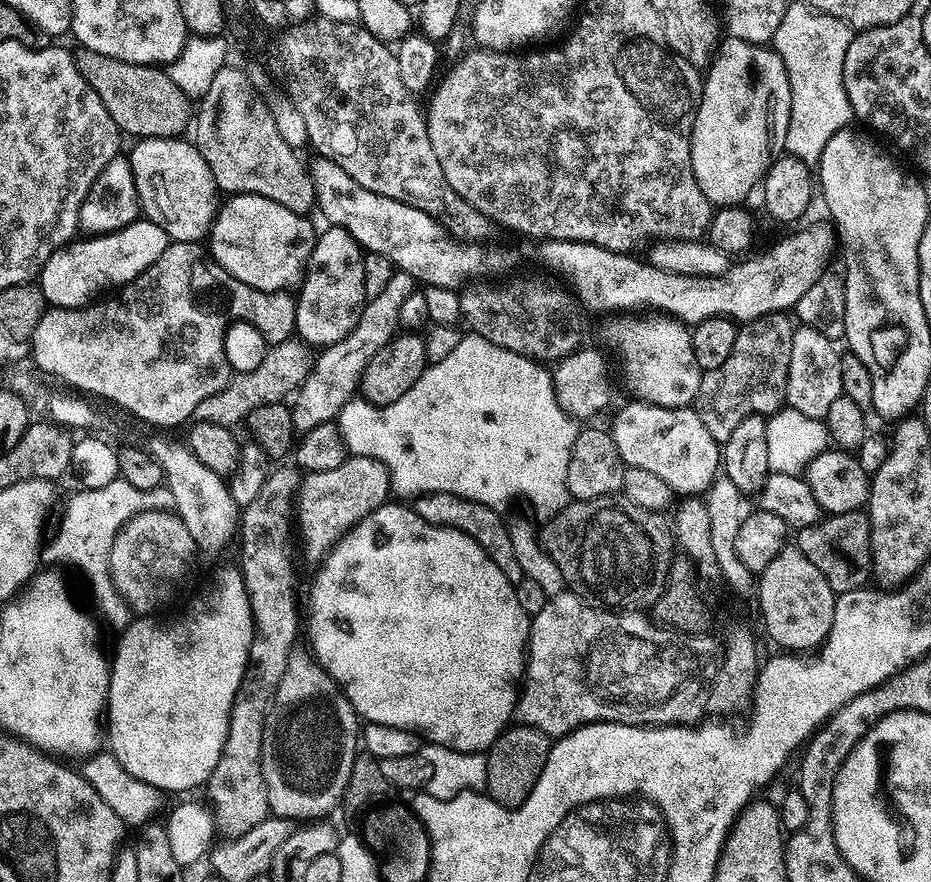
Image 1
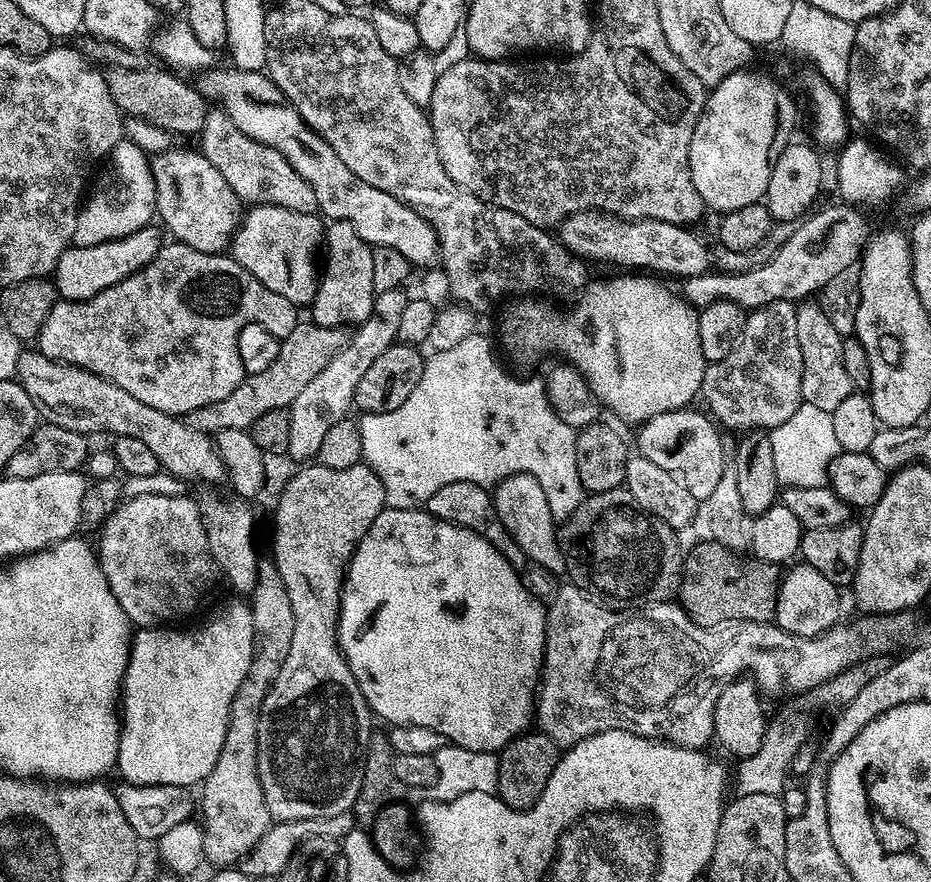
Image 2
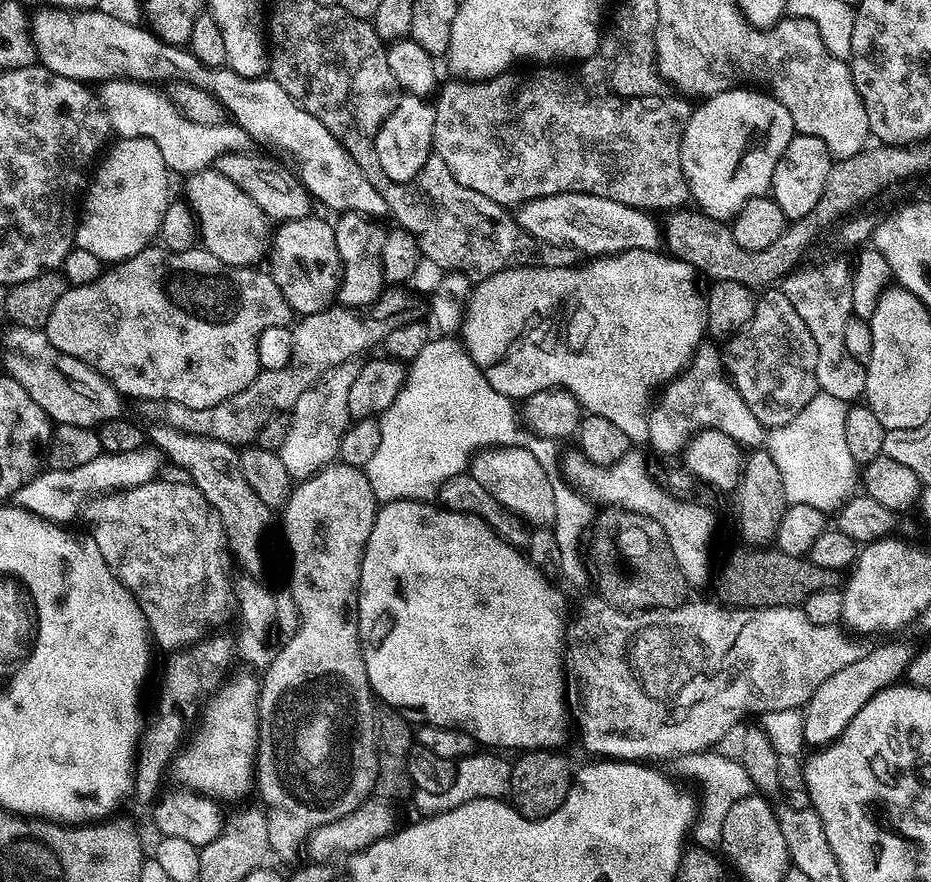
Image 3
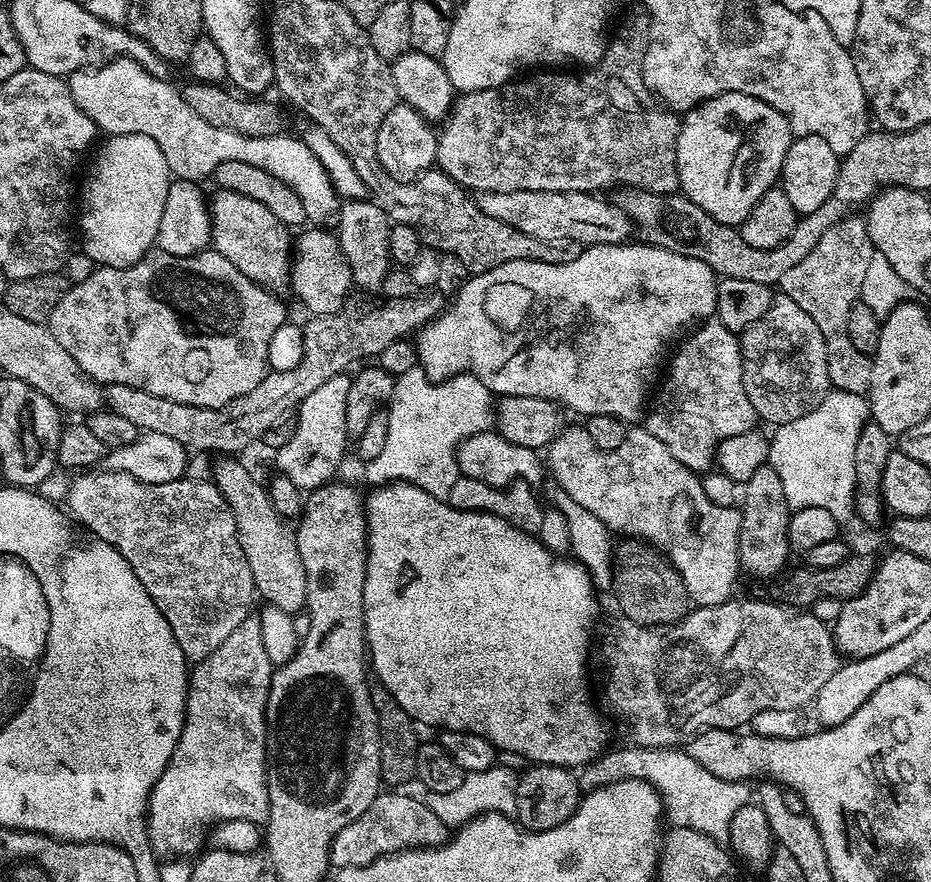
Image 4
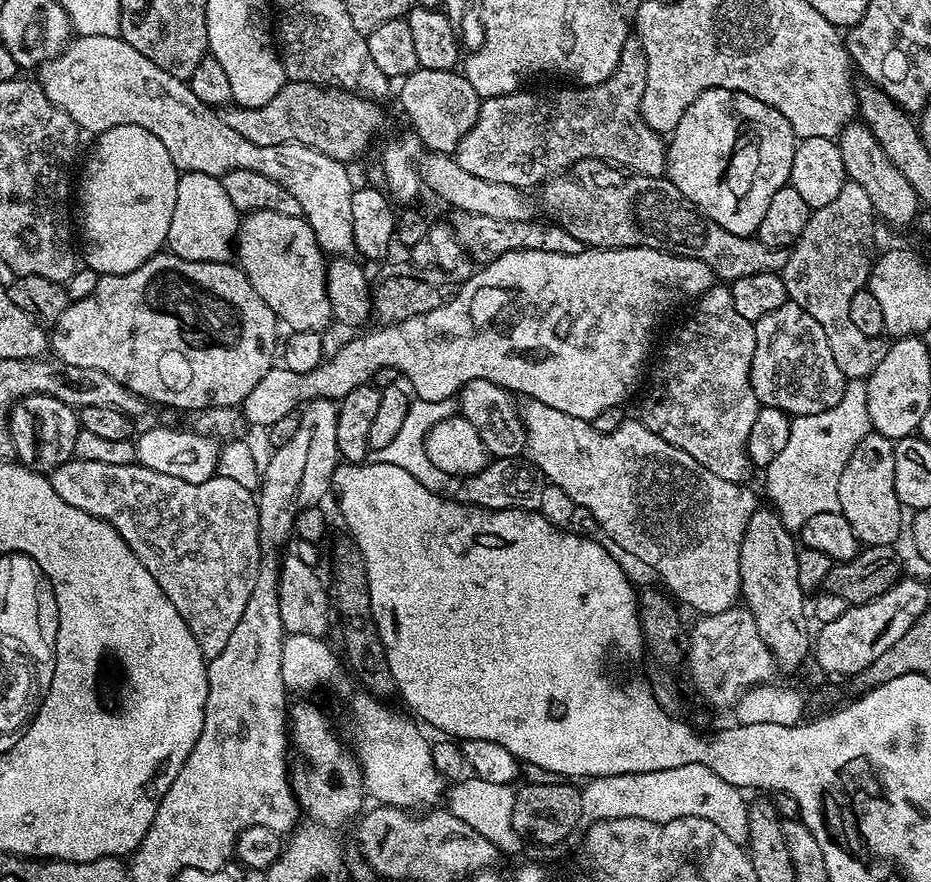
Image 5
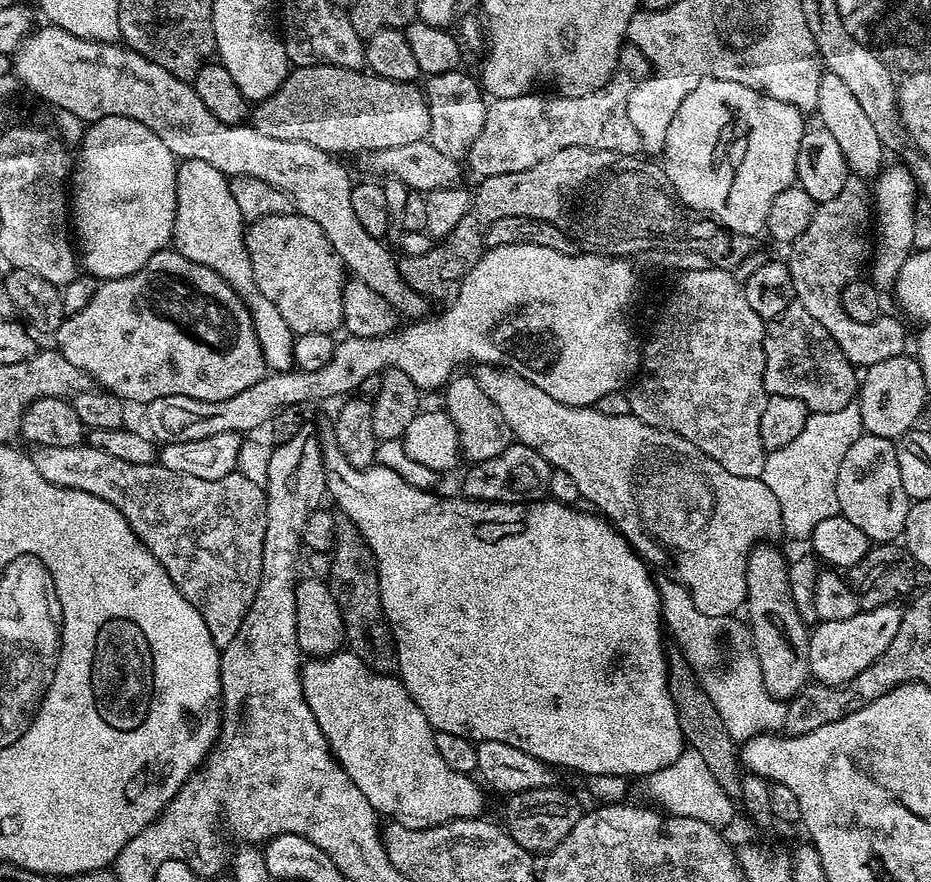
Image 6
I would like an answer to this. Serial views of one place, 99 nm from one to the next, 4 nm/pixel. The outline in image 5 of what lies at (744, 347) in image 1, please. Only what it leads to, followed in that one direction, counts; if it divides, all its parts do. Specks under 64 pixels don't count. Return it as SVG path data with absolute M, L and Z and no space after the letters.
M794 303L778 306L766 318L755 321L754 358L750 370L750 382L758 402L765 408L777 408L788 413L789 417L820 414L838 406L844 392L846 378L842 370L838 370L838 362L834 362L834 354L830 350L830 342L826 342L826 334L822 326L802 310L802 306Z

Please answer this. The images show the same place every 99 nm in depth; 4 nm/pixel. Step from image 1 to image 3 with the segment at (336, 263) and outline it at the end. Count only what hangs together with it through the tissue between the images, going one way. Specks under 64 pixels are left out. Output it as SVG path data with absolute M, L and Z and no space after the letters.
M341 212L334 220L334 242L340 259L340 287L336 300L346 308L367 308L376 303L386 285L382 274L382 242L385 229L357 212Z

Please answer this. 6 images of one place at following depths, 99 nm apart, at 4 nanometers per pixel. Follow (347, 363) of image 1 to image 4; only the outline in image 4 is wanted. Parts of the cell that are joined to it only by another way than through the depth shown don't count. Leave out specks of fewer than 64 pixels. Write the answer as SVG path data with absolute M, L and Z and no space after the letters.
M341 374L322 382L310 398L300 403L294 416L296 429L286 446L275 449L279 475L290 478L301 490L320 488L329 483L344 460L344 447L349 447L350 437L346 430L346 398L350 395L352 376Z

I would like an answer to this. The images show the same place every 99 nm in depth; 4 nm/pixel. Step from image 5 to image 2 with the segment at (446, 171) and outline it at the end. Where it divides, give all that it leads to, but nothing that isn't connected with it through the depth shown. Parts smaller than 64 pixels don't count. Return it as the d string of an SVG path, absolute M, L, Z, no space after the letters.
M589 210L567 216L558 225L558 239L573 254L588 262L605 260L608 264L622 264L626 268L636 268L632 270L647 270L661 277L687 278L705 275L713 267L709 247L705 247L692 231L691 227L682 224L657 220L622 220L608 212Z

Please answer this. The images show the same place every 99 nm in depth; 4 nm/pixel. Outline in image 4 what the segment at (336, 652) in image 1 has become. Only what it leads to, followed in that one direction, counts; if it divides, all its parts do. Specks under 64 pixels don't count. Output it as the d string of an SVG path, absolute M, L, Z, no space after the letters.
M403 482L381 484L373 487L371 491L372 493L367 493L364 505L364 515L368 521L368 561L366 562L366 582L364 583L364 639L366 641L366 656L370 661L371 671L374 673L378 683L386 690L390 690L390 694L394 694L398 706L402 706L402 710L406 710L408 717L417 725L429 724L430 727L436 728L435 730L443 730L445 732L478 734L482 738L489 740L493 748L501 753L517 752L518 755L525 756L528 762L532 764L553 764L559 768L580 770L593 763L605 751L605 748L604 724L600 721L600 716L596 713L596 708L592 705L591 698L588 697L588 639L591 638L592 627L596 624L596 592L592 589L593 577L589 572L581 564L577 564L575 559L561 558L559 555L548 551L544 544L538 543L537 537L533 533L523 532L520 528L513 528L510 522L506 522L489 512L458 510L454 506L450 506L447 499L434 494L426 494L426 490Z

